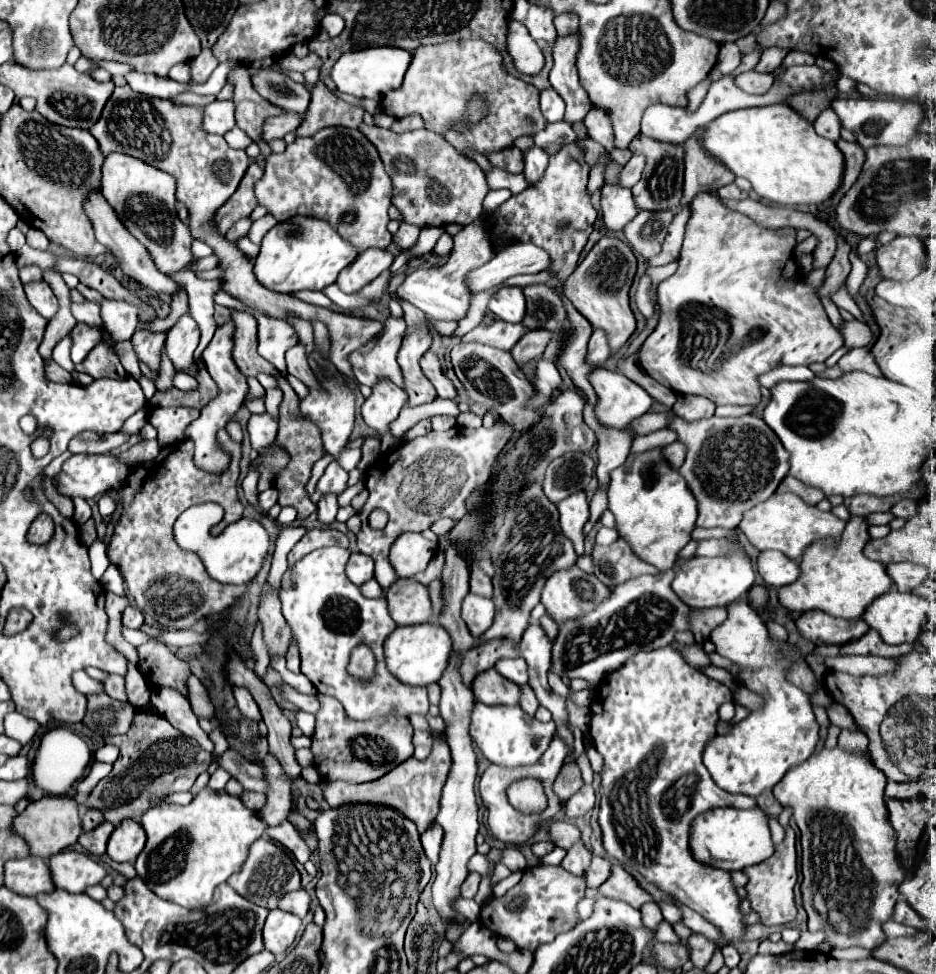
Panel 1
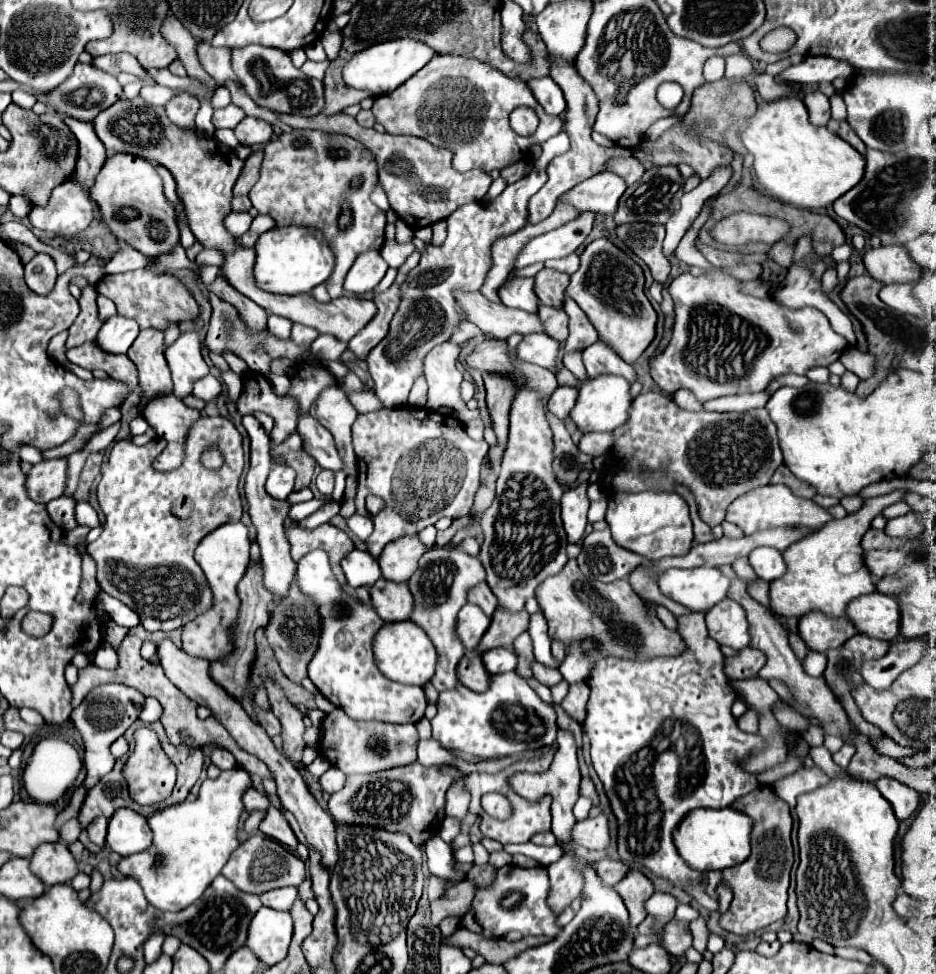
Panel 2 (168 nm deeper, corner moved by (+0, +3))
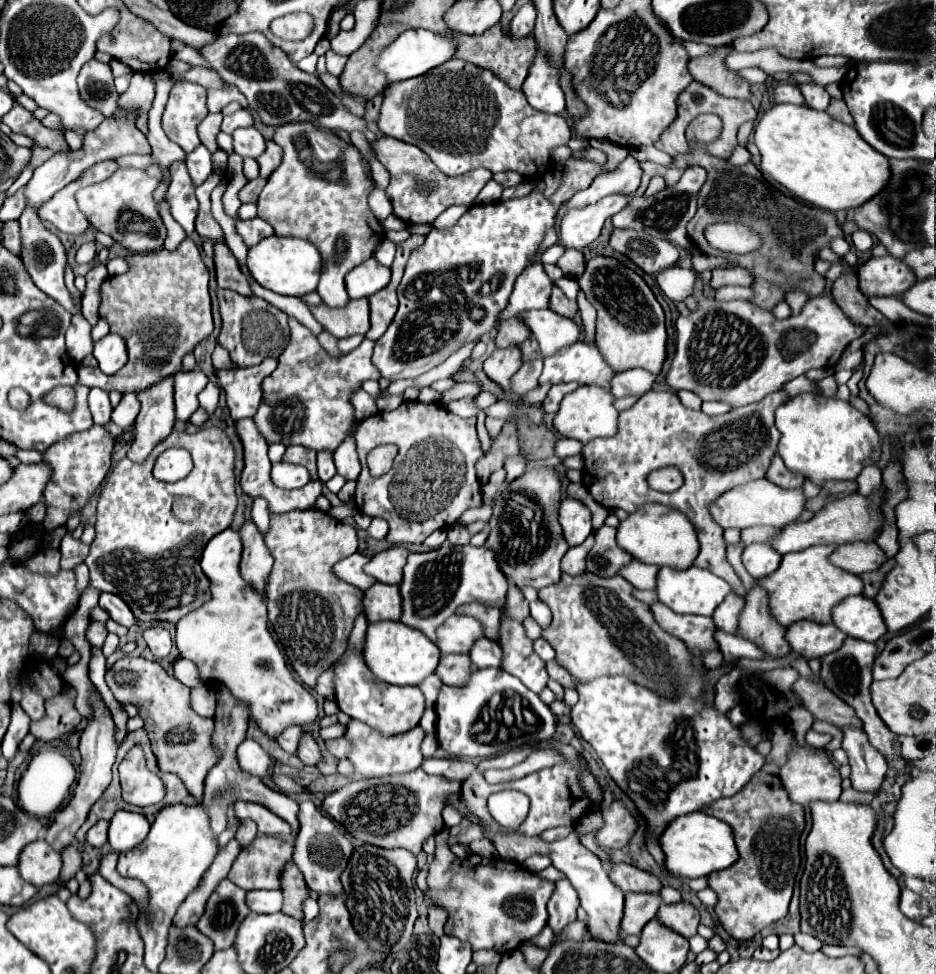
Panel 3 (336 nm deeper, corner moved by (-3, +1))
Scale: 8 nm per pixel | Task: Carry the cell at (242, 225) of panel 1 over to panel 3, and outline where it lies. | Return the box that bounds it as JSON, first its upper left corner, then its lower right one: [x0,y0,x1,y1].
[240,178,266,202]

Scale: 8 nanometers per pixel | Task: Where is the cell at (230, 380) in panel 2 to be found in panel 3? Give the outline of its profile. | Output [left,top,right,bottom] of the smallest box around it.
[212,346,234,368]

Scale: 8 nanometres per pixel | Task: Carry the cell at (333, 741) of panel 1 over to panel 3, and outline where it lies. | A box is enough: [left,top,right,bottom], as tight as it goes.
[346,720,424,778]

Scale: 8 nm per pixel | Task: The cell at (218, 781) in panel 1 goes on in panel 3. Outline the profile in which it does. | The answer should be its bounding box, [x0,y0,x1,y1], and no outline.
[238,740,272,778]

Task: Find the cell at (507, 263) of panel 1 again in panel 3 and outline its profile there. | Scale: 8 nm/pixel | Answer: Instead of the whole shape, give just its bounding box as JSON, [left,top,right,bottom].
[558,194,632,250]

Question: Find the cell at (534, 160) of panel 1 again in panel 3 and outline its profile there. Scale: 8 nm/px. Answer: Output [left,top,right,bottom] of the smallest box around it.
[372,190,558,382]

